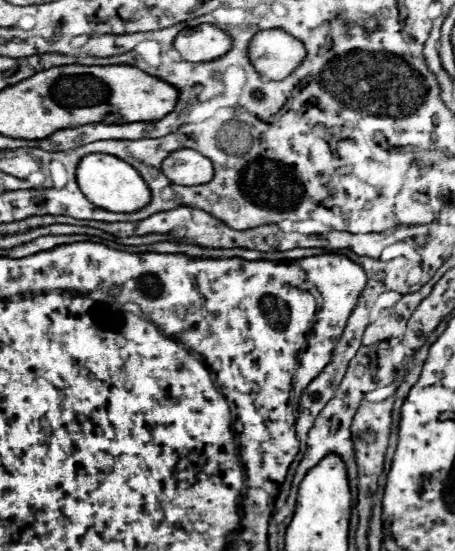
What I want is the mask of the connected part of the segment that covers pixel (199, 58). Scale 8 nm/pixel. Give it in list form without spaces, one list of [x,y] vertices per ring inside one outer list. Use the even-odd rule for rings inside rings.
[[[200,24],[196,28],[184,28],[174,38],[174,50],[180,52],[186,62],[210,62],[224,56],[232,46],[228,34],[212,24]]]

